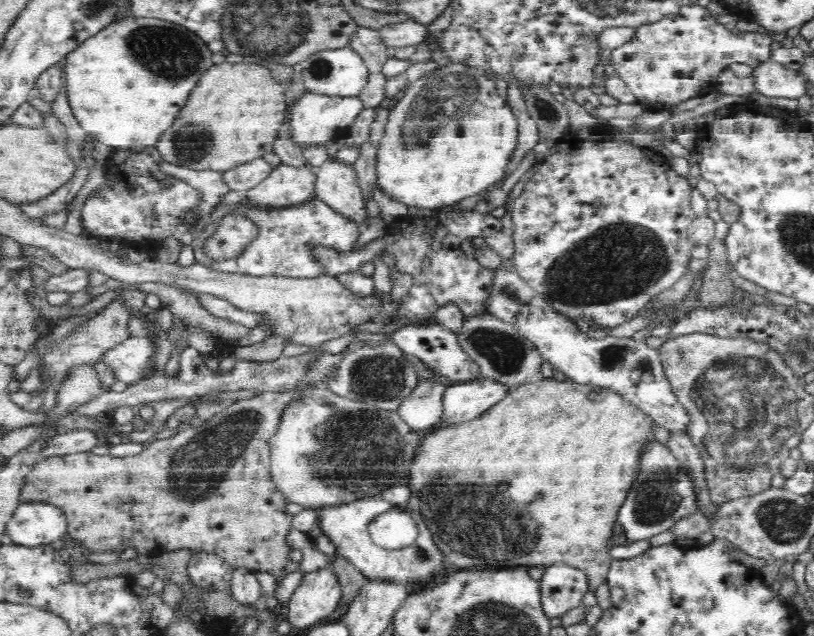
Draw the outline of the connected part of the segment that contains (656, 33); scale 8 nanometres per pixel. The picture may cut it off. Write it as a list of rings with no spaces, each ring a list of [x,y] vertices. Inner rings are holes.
[[[694,3],[691,6],[684,6],[671,18],[636,28],[632,40],[610,52],[609,65],[614,68],[614,76],[626,83],[638,104],[645,106],[650,112],[673,113],[674,107],[690,98],[700,98],[710,92],[716,92],[714,90],[716,79],[730,64],[745,64],[754,69],[761,63],[767,62],[773,52],[772,44],[774,38],[770,34],[727,30],[724,25],[718,24],[706,8]]]

